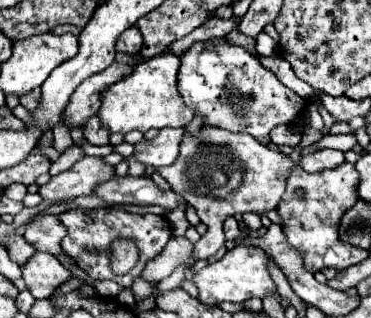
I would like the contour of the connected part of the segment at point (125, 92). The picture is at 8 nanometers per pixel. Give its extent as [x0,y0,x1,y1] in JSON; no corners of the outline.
[98,53,194,133]

